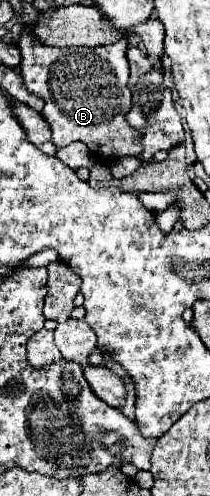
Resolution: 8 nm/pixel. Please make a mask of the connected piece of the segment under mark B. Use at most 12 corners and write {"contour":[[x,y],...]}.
{"contour":[[24,29],[24,85],[58,147],[140,155],[126,35],[62,55]]}

